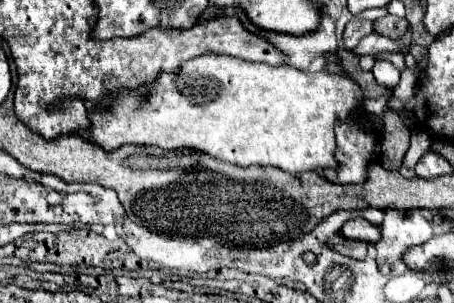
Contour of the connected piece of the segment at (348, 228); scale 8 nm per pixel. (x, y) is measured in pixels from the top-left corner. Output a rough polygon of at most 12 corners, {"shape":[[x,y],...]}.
{"shape":[[358,217],[342,227],[346,239],[380,241],[380,227]]}

